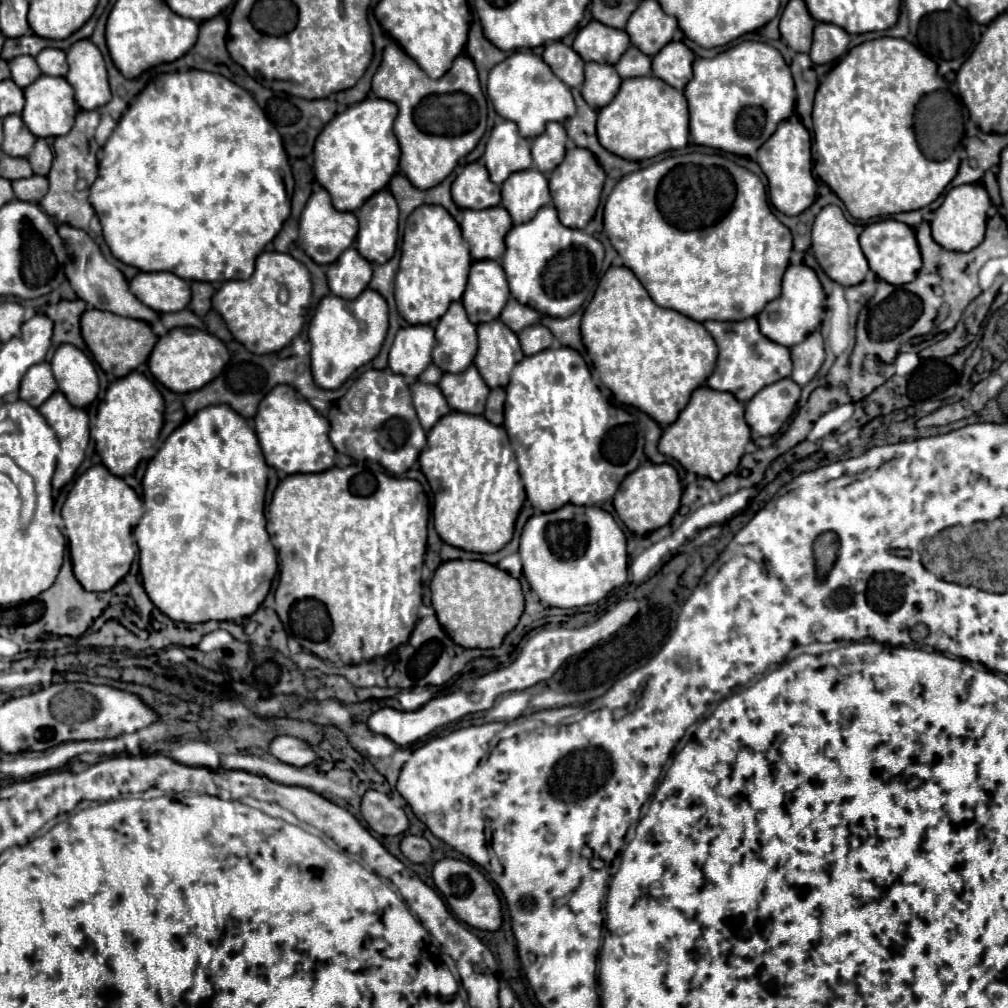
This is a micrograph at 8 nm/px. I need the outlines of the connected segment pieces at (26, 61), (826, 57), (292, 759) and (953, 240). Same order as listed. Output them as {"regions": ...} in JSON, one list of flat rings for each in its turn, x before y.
{"regions":[[[17,56,9,62,9,66,11,66,11,78,19,88,29,86,33,80,41,76,41,70,33,56]],[[823,22,815,26,813,46,809,50,813,64,833,62,843,54,847,54,847,50,849,50,849,34,843,32,843,28,835,24,823,24]],[[277,736,271,742,269,752,277,760,291,764,291,766,307,766,307,764,315,762,315,758,317,758,313,748,305,740,295,738,295,736]],[[963,184,955,186,945,194,943,204,935,210,935,218,931,220,931,234,937,244,941,244,945,250,959,250,969,252,975,246,981,244,985,236,985,222,987,222,987,210,991,206,989,194,981,184]]]}

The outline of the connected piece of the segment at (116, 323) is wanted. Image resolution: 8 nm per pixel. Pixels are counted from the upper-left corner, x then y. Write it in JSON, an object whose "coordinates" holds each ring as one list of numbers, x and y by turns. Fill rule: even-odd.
{"coordinates":[[95,308,83,312,81,334,83,334,93,358,99,362,99,366,107,374,113,374,117,378,127,376,129,372,139,368,149,358,149,354,157,342,157,336,153,334,153,330,147,322,115,316,113,312,103,312,103,310,95,310]]}

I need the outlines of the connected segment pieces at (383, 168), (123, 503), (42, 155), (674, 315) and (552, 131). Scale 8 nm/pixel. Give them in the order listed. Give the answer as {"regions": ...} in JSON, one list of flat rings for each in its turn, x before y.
{"regions":[[[365,98,345,112,337,114,317,136,315,142,315,178,331,194,341,212,357,210,369,196,385,188,399,168,399,144,393,134,397,108,389,100]],[[97,464,75,478,73,488,63,504,61,514,63,514,63,522,65,522,69,552,71,552,71,560,73,560,73,572,75,572,77,580,81,582,81,586,85,590,91,590,91,592,111,590,129,572,131,562,135,558,137,544,133,544,131,532,143,516,143,502,139,500,135,490,125,484,123,478,111,476,111,472,107,472,107,468,103,464]],[[37,140,35,148,29,152,27,160,29,160,35,174,47,176,49,170,51,170,51,162,53,162,53,150,51,150,49,142,47,140]],[[611,266,601,278,585,310,585,320,581,320,581,336,585,342,585,354,581,355,603,395,615,405,639,408,661,426,669,426,677,420,691,392,707,382,717,360,715,340,705,326,675,310,659,308,639,284,637,276,625,266]],[[559,122,547,124,545,132,539,134,531,144,535,168,541,170,543,174,549,174,551,170,555,170,563,162,565,142,567,142,565,128]]]}

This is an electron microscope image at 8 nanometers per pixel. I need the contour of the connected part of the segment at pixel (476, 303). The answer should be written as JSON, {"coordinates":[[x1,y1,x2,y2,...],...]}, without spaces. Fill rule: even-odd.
{"coordinates":[[477,260,471,264,467,290,461,298,467,316,473,324,499,318,509,300,509,284,505,272,495,260]]}

